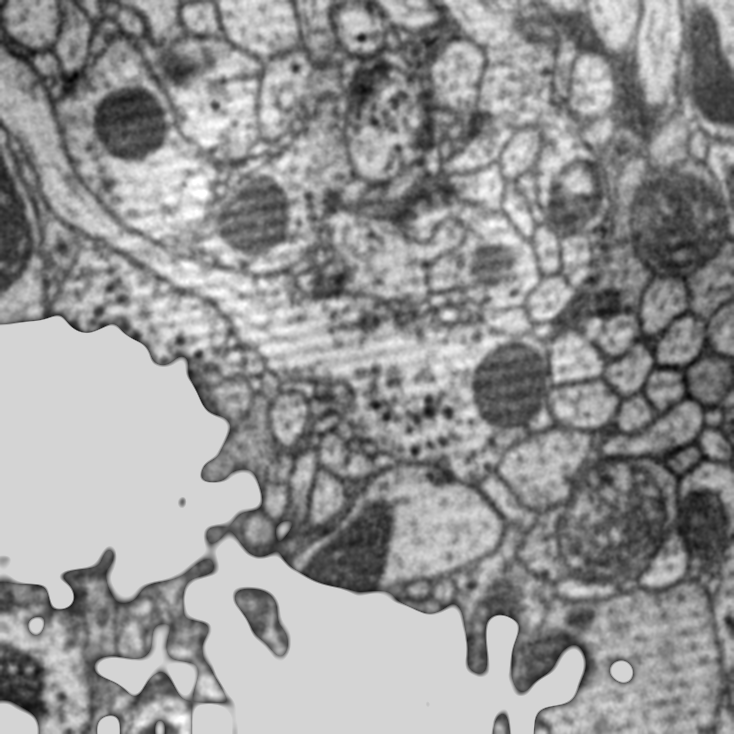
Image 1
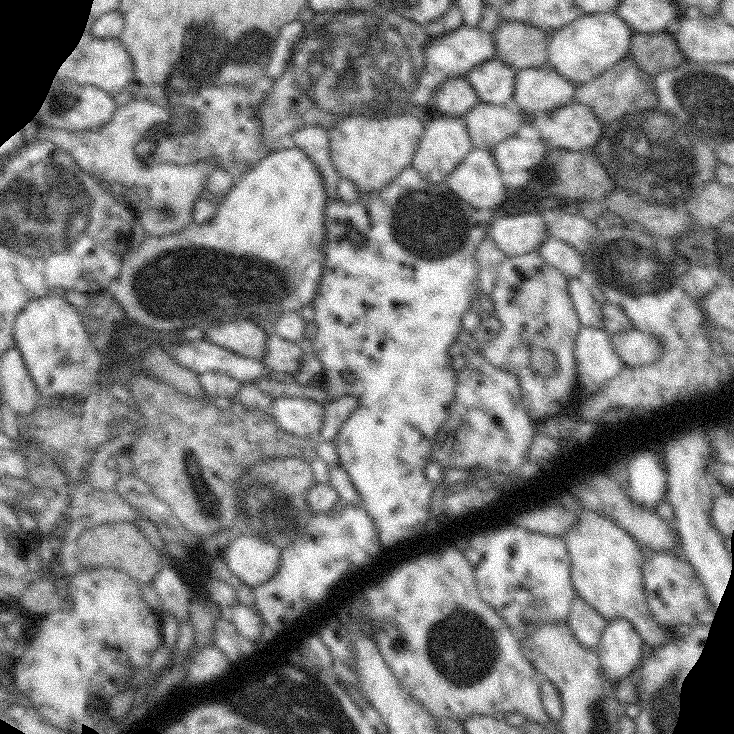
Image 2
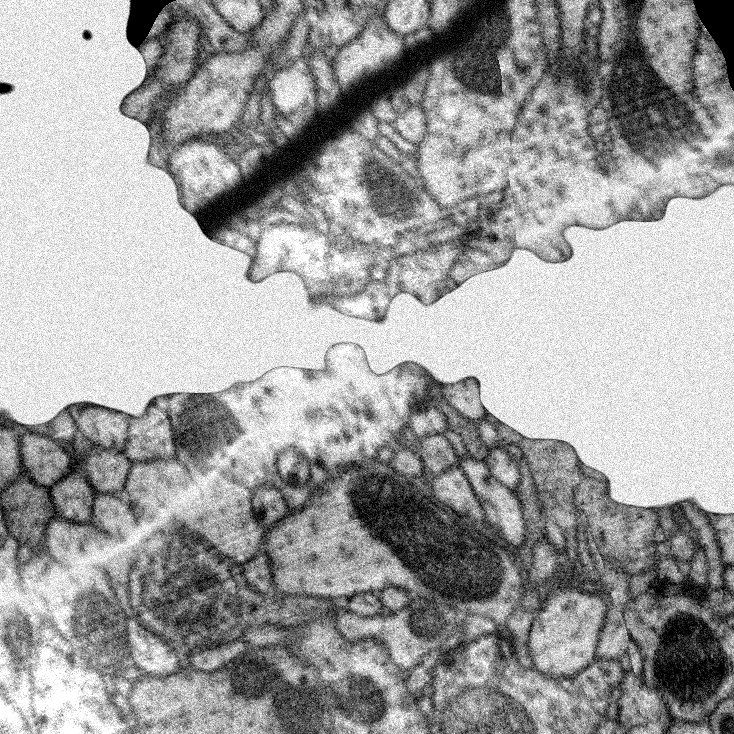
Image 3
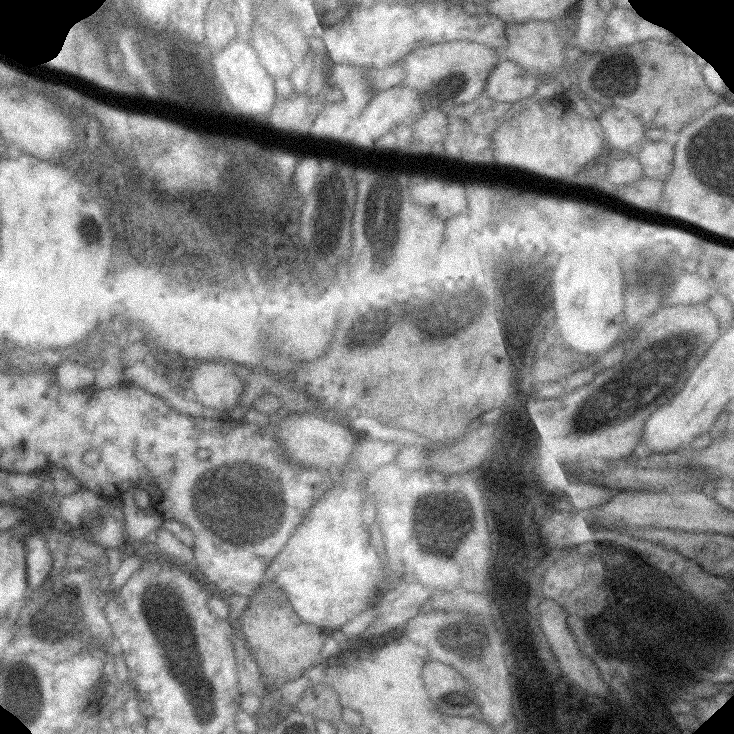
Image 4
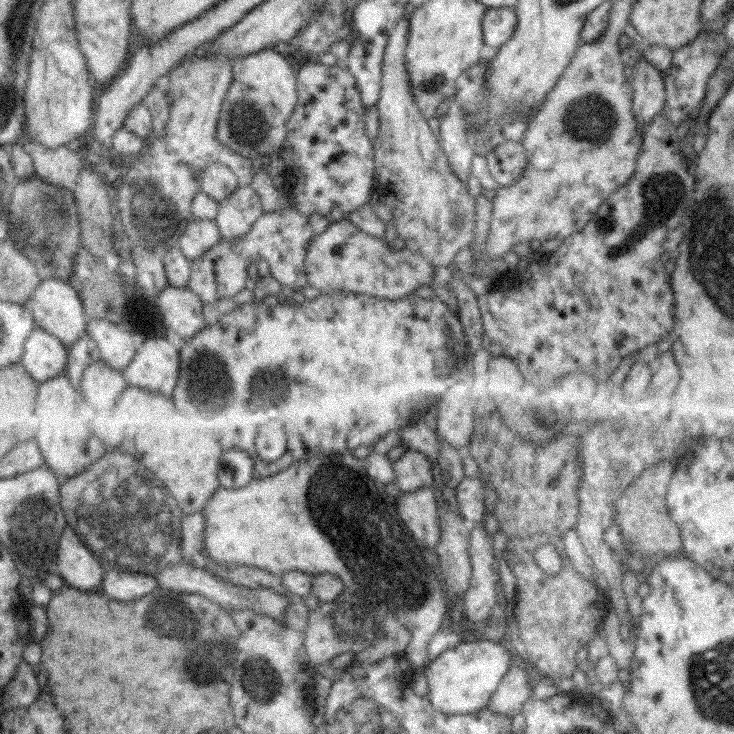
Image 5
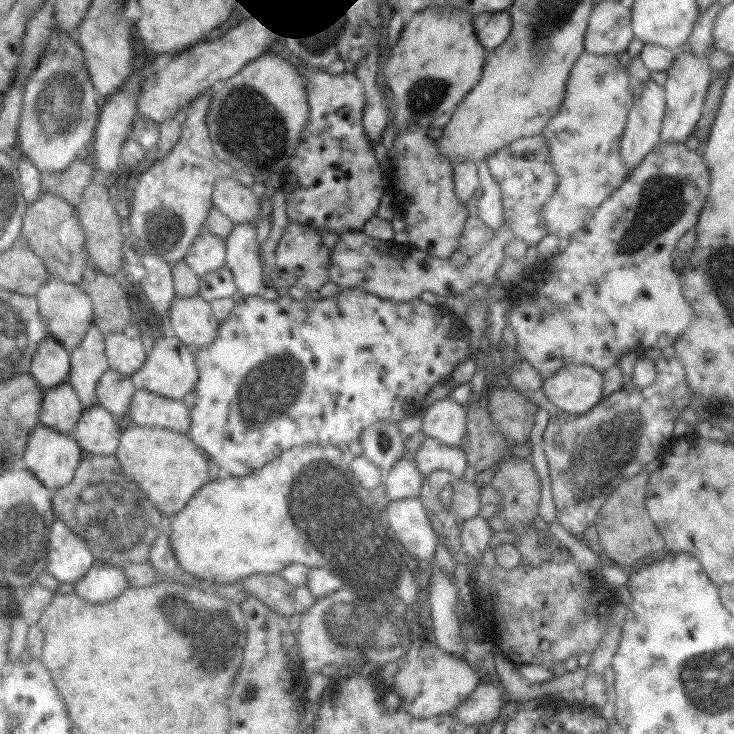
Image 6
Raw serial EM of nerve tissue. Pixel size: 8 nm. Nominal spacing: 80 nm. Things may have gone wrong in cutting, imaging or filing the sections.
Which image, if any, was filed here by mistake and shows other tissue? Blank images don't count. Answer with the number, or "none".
4

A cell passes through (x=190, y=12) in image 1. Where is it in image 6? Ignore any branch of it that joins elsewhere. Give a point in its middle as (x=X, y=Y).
(x=492, y=29)

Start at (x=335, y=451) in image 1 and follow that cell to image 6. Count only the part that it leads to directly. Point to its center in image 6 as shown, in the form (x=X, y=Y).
(x=402, y=482)

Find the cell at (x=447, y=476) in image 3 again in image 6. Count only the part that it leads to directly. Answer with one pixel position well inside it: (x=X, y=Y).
(x=407, y=518)

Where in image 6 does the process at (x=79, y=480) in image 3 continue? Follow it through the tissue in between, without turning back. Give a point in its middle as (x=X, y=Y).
(x=61, y=409)

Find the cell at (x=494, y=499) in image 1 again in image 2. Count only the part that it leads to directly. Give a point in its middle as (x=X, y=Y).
(x=314, y=140)

